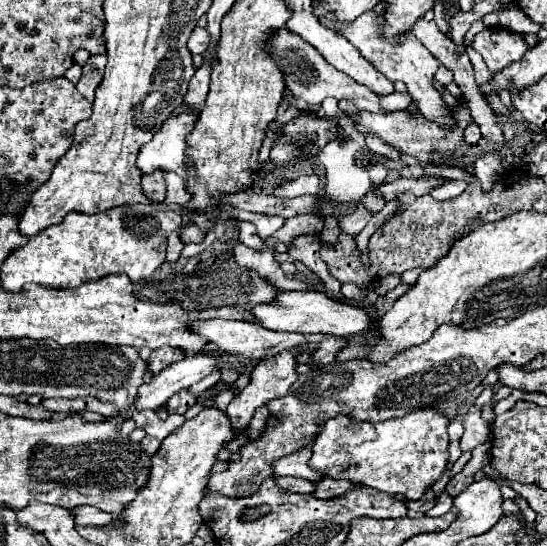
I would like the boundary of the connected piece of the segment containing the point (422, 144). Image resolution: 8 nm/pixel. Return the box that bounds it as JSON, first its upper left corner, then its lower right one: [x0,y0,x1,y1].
[353,105,471,165]

